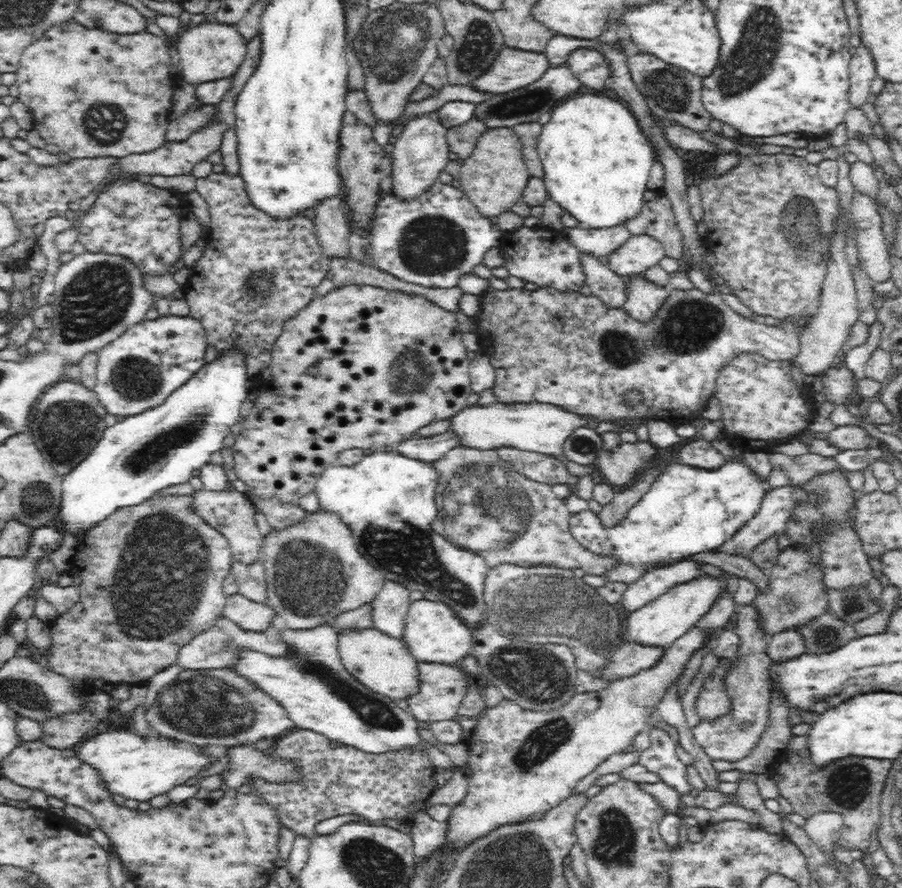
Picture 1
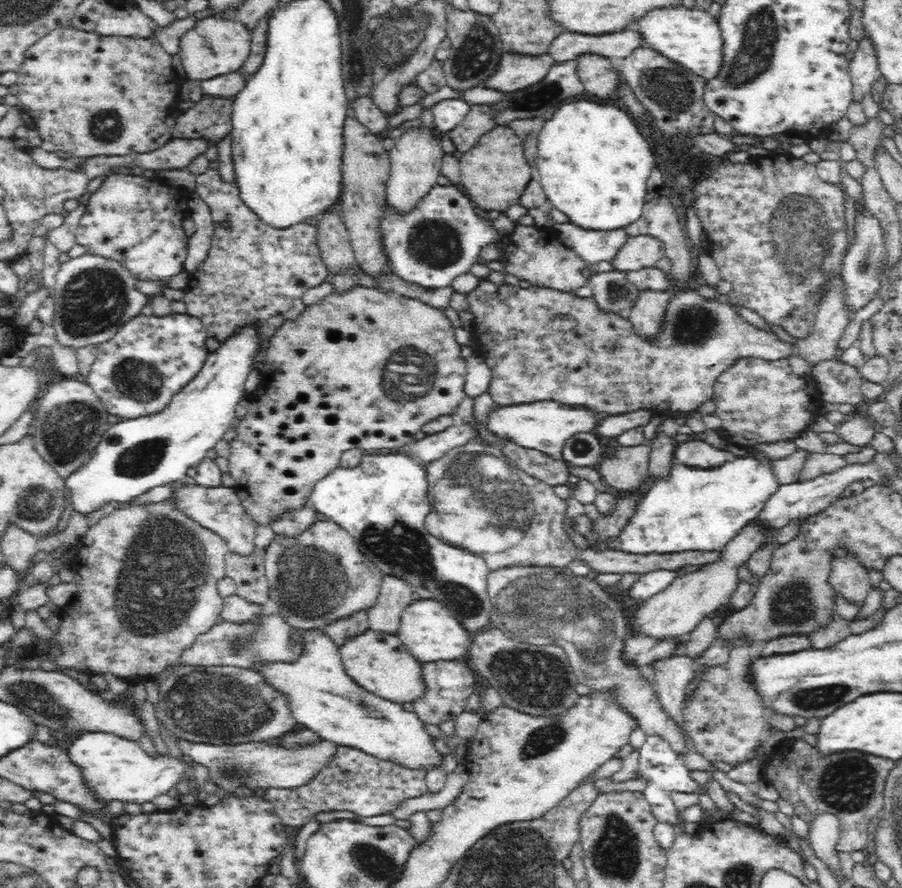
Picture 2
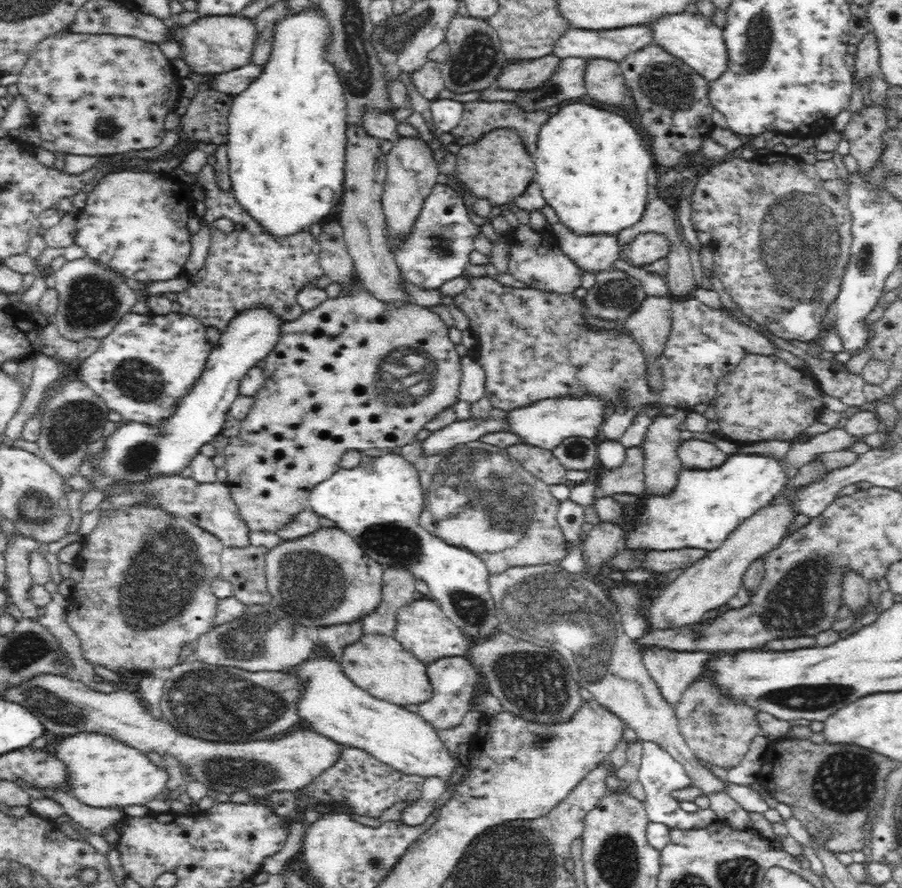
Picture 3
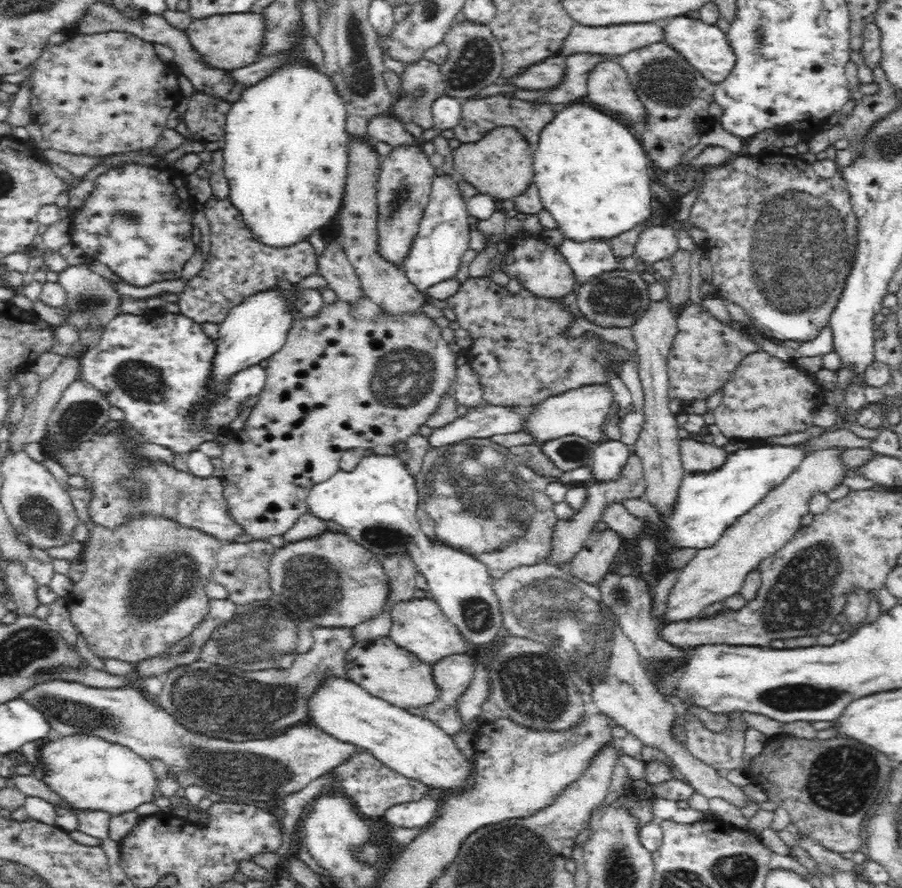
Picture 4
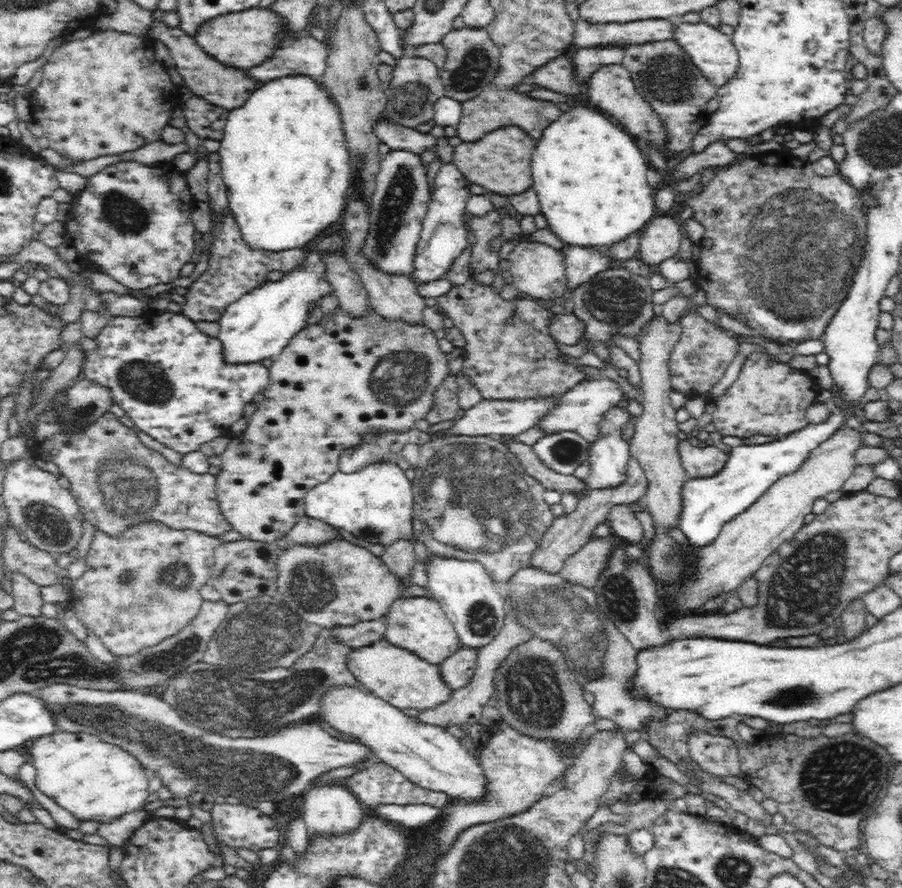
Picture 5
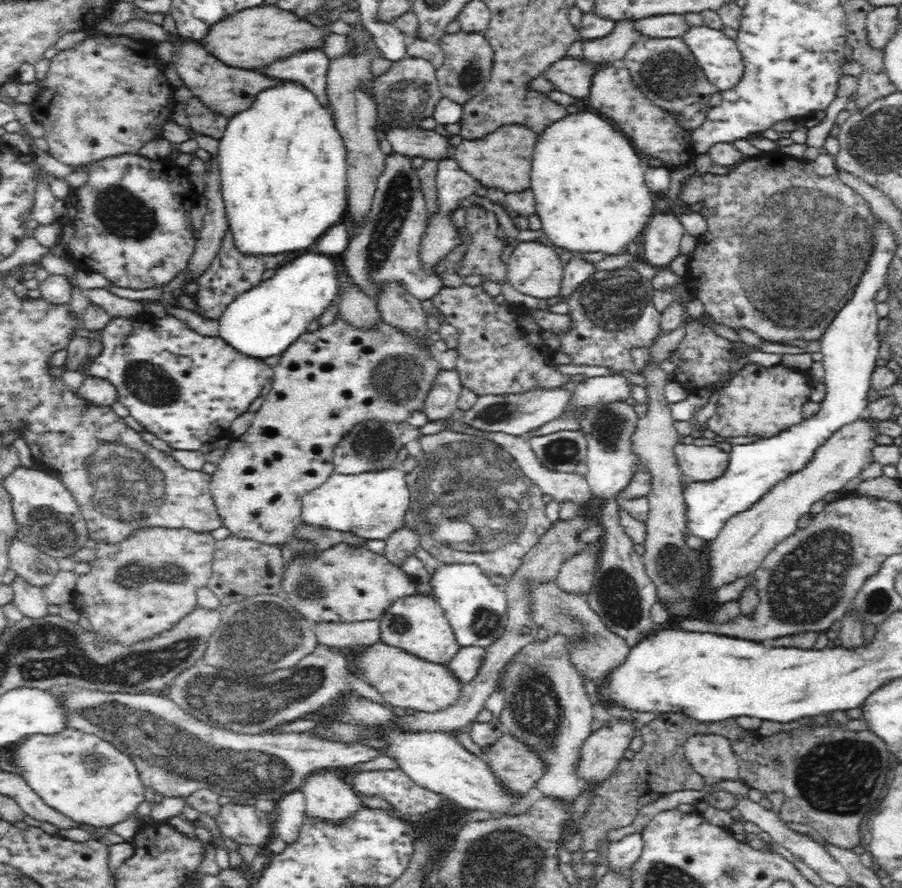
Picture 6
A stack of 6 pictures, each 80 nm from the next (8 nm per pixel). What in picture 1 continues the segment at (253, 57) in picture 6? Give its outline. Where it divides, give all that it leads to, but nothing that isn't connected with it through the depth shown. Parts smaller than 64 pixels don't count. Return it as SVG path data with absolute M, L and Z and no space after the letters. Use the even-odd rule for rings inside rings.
M204 22L185 31L177 40L179 70L186 84L202 84L216 80L231 79L238 72L246 52L244 40L235 26Z

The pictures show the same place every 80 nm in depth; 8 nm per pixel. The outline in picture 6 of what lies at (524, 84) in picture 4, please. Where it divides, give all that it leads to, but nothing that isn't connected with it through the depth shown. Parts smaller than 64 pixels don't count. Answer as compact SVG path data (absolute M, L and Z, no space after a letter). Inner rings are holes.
M564 57L546 67L542 76L554 86L558 92L569 94L576 98L589 96L591 76L600 68L595 68L590 63L584 63L571 57Z

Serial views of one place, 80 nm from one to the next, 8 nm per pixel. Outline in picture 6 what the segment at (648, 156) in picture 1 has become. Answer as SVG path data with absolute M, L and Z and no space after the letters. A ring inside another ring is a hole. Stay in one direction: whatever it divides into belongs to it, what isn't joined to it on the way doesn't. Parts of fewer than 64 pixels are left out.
M569 109L568 114L560 120L553 122L542 136L538 135L538 142L534 148L534 160L531 164L531 186L530 189L534 193L536 199L536 214L542 221L542 230L546 234L549 242L553 246L573 252L602 252L605 255L620 254L625 252L625 246L636 239L639 239L644 227L650 222L650 219L658 210L654 204L654 192L650 190L646 180L644 180L644 168L642 168L642 159L636 154L636 148L632 146L632 142L618 132L614 126L610 126L610 122L602 120L600 114L594 114L588 111L578 111Z

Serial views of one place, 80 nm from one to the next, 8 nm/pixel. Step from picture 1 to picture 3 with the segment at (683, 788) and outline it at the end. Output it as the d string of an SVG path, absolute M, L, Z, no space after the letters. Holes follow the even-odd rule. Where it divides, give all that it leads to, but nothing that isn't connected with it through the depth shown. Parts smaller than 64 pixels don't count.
M642 741L642 762L639 769L638 780L644 787L646 793L645 808L649 820L654 823L664 824L671 830L694 830L707 828L718 820L716 812L710 809L702 809L692 814L684 812L679 806L679 802L672 798L674 790L686 790L686 788L694 787L693 779L687 774L682 765L667 753L660 744L656 742Z

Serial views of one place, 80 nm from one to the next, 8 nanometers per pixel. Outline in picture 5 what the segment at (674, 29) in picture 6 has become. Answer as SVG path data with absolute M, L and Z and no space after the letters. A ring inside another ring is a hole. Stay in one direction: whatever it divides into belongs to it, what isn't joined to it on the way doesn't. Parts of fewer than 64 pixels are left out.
M579 19L575 22L574 36L571 45L574 48L624 48L636 46L636 44L648 44L670 40L673 35L674 20L640 20L629 23L590 24Z

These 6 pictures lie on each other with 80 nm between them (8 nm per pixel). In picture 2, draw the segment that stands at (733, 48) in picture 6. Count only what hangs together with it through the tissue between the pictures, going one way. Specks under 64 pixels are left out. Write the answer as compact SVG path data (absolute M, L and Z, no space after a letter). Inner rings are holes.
M682 4L654 8L638 20L634 19L632 24L634 26L629 28L636 28L644 47L652 48L664 59L678 63L706 80L713 79L722 66L723 40L717 20L696 5L693 8L686 8Z

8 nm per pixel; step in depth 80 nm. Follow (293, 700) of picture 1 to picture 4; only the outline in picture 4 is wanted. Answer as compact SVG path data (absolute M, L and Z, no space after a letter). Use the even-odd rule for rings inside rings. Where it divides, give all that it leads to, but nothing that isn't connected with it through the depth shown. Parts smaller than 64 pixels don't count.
M326 675L306 701L306 714L307 723L319 728L326 735L345 744L353 745L358 750L367 751L387 768L407 778L420 780L427 787L445 794L450 790L462 788L466 784L466 778L472 772L470 760L458 750L452 736L446 734L439 726L424 717L410 714L407 709L372 696L366 692L366 689L350 679L344 679L338 675Z

